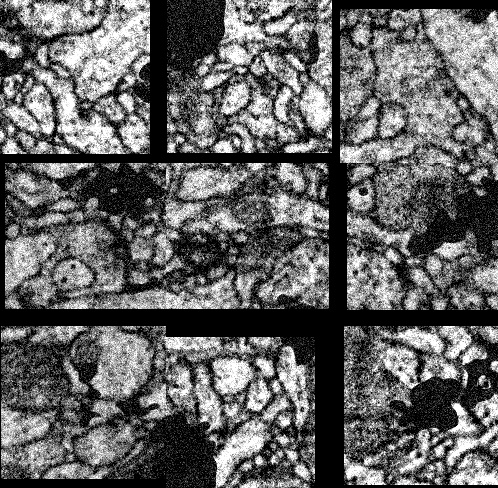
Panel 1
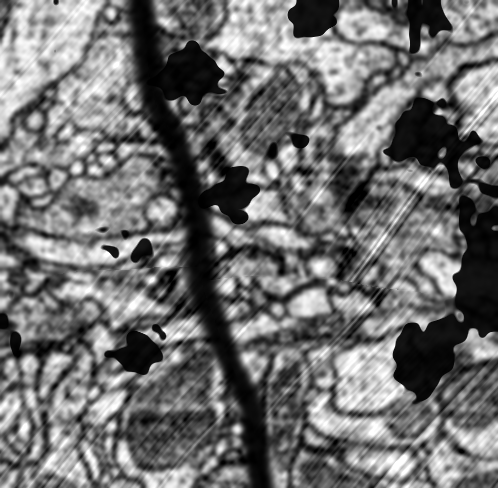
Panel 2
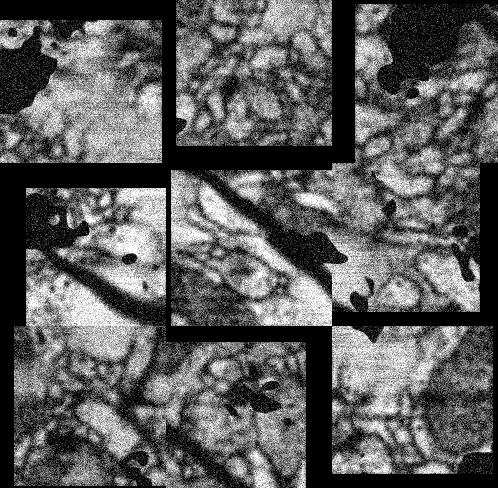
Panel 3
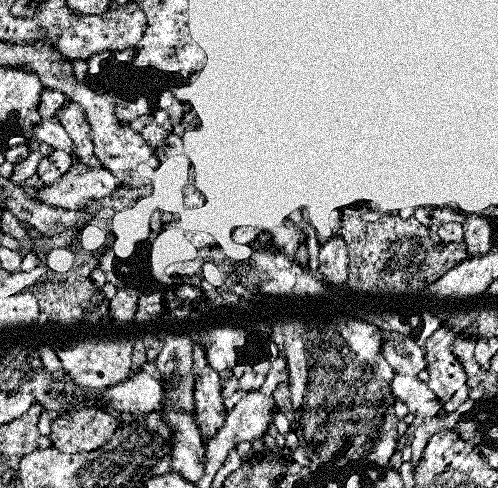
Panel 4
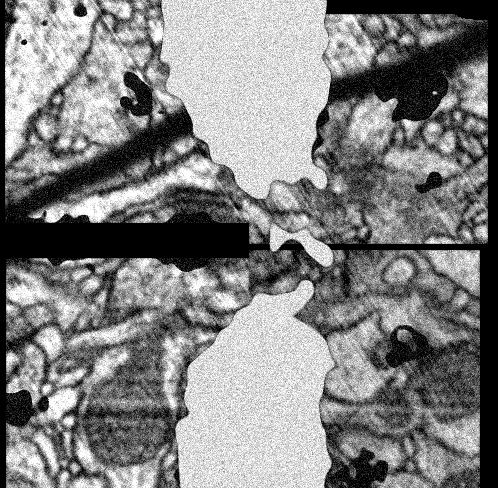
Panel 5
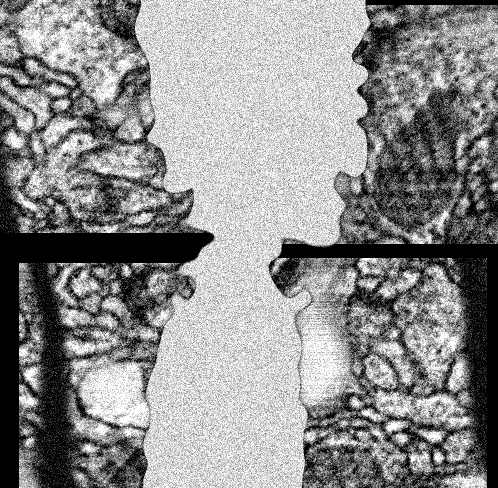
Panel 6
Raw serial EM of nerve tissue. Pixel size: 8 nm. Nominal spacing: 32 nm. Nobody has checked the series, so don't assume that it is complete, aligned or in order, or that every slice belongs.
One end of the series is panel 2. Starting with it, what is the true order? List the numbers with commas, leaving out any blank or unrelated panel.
2, 5, 4, 1, 3, 6

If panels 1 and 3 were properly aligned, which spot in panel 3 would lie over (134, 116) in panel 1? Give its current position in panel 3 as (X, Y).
(4, 153)

